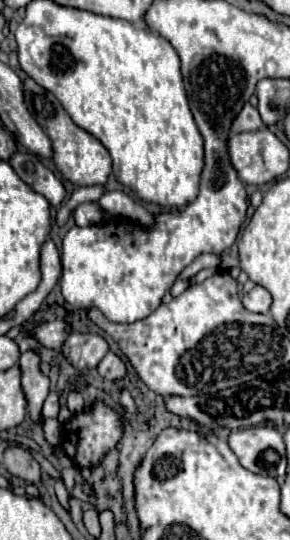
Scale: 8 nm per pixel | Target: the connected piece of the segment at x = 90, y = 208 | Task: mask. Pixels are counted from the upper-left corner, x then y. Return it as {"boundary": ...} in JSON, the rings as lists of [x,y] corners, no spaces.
{"boundary":[[[88,202],[88,204],[80,204],[76,210],[74,210],[74,220],[78,226],[92,226],[100,220],[102,216],[102,210],[96,202]]]}

